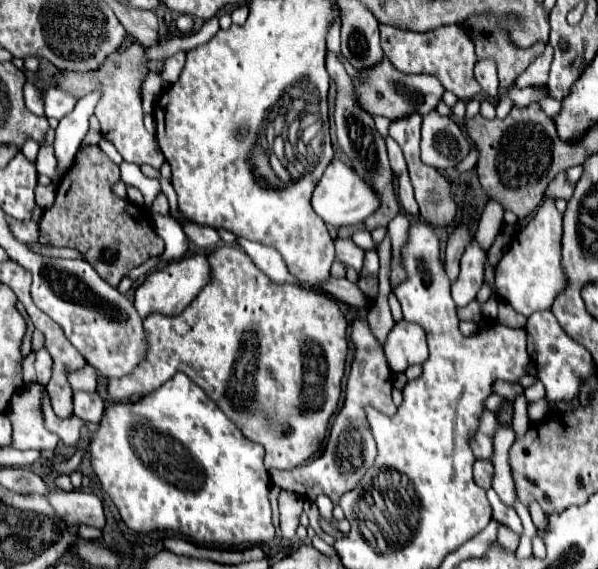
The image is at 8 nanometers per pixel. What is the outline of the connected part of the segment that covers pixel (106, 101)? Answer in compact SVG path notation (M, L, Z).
M133 39L123 51L115 51L109 55L109 59L105 59L101 63L99 69L95 71L63 71L57 69L53 63L45 61L43 57L39 57L39 79L43 83L47 83L49 87L61 89L69 95L73 95L75 99L85 97L87 93L99 91L101 97L95 105L95 117L99 119L101 125L101 135L111 141L115 145L115 149L121 153L121 157L129 163L137 163L137 165L151 165L155 169L161 167L161 163L165 161L165 157L161 155L159 147L157 147L157 139L155 135L147 133L147 129L143 127L143 109L141 109L141 83L145 81L147 73L149 73L149 65L147 65L147 57L145 57L145 49Z

